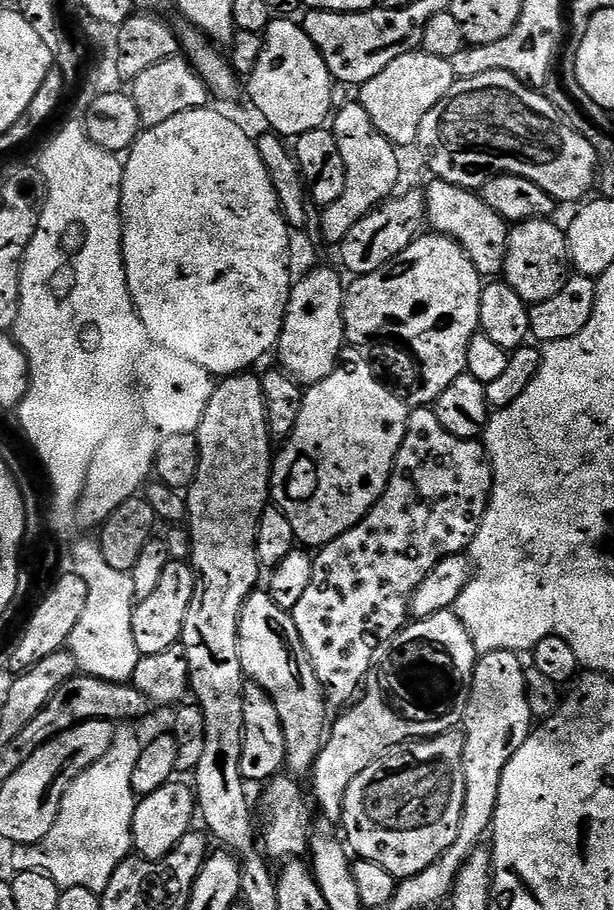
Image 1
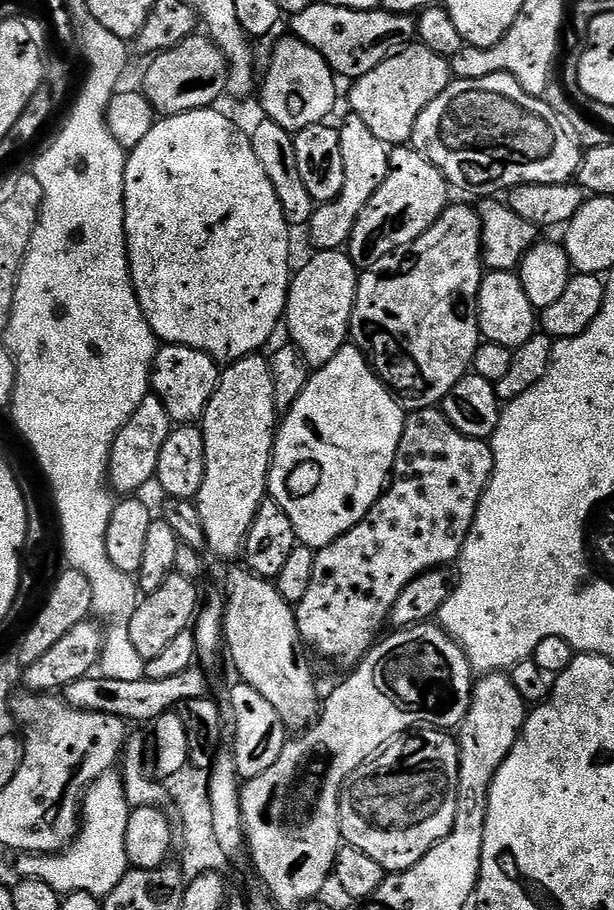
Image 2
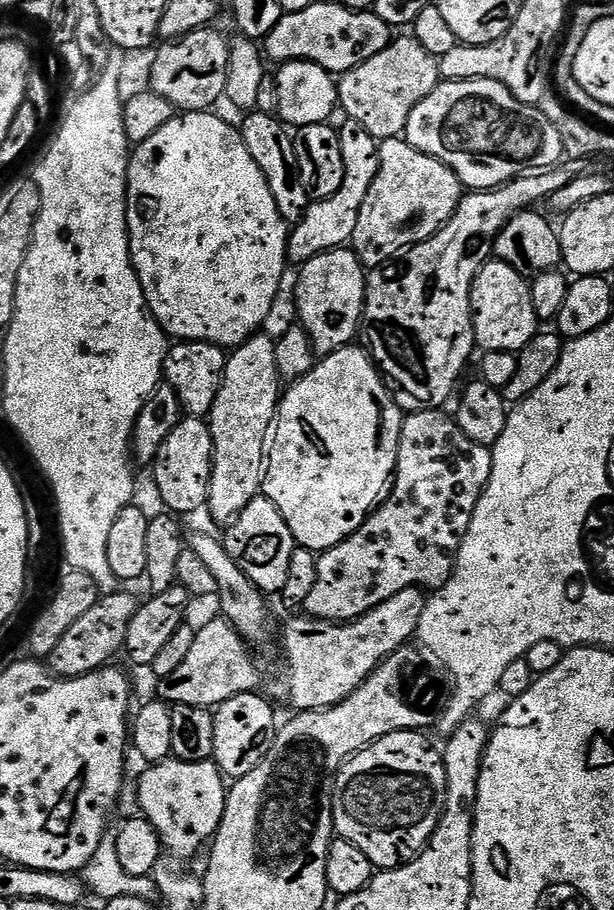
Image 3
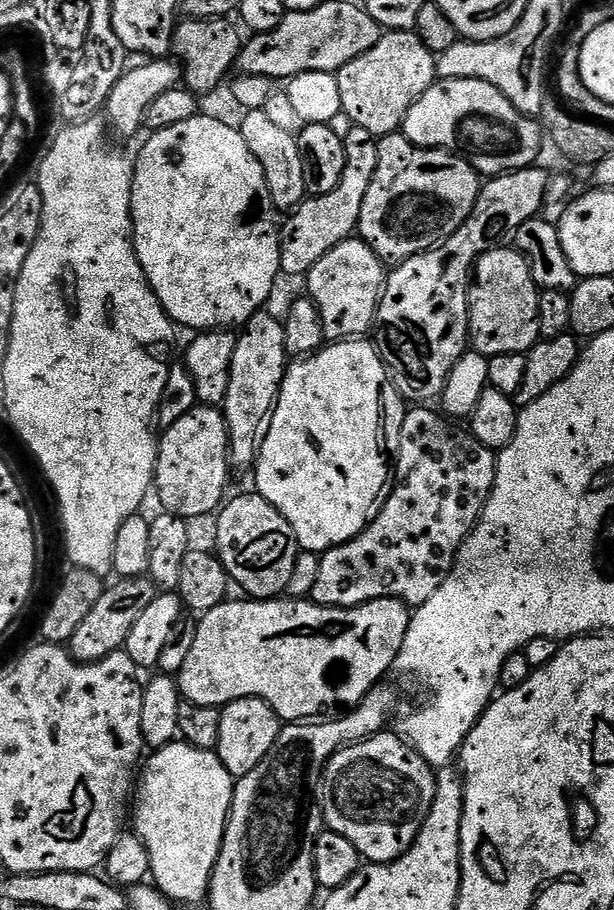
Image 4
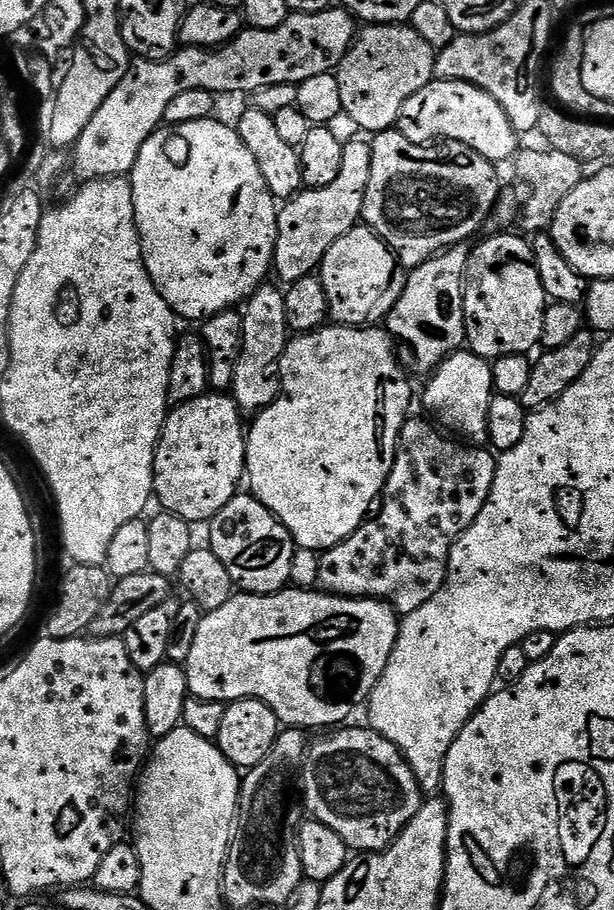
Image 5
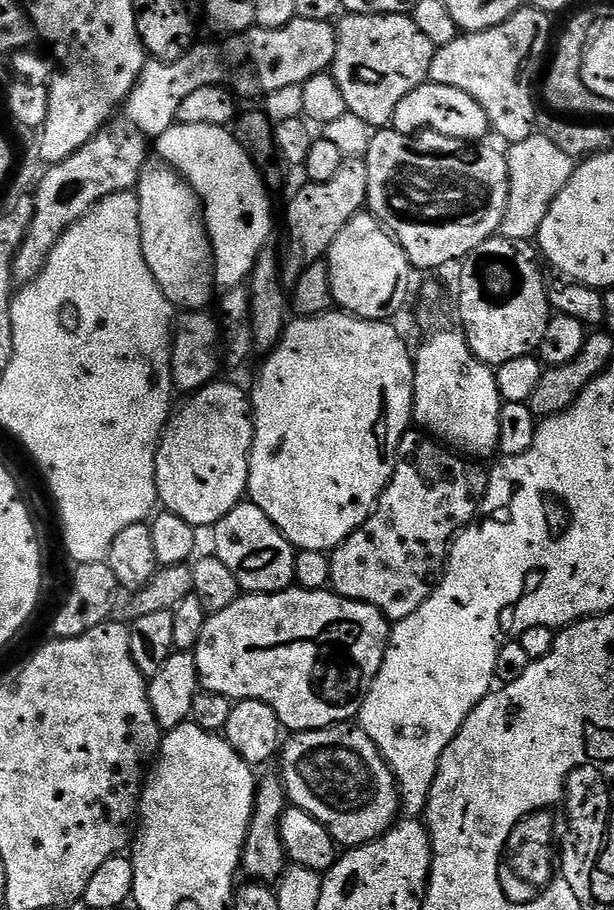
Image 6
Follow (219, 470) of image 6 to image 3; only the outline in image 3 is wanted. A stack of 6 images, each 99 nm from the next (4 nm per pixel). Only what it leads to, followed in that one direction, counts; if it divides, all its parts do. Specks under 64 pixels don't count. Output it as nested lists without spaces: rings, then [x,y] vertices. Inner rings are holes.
[[[185,415],[170,430],[170,438],[160,444],[150,471],[156,475],[156,492],[172,514],[180,512],[196,512],[205,507],[210,494],[210,478],[212,477],[212,455],[214,442],[208,429],[207,419],[199,416]]]

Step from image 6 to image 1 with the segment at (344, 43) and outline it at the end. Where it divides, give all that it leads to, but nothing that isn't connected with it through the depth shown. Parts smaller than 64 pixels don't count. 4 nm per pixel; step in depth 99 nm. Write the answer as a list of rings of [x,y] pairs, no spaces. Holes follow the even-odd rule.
[[[422,50],[402,54],[402,58],[394,58],[382,74],[374,74],[370,82],[359,85],[358,103],[370,114],[370,122],[397,149],[404,150],[420,139],[422,121],[456,84],[458,77],[454,74],[454,66],[446,58],[434,58],[434,54],[426,54]]]

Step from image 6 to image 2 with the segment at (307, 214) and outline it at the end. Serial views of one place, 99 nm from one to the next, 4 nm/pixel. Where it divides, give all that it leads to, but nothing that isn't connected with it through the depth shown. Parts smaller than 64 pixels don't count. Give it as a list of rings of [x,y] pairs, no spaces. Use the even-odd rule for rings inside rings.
[[[351,114],[345,116],[345,120],[339,121],[338,124],[340,141],[342,142],[342,162],[346,162],[346,182],[342,182],[342,194],[338,194],[338,198],[334,198],[330,202],[319,205],[313,211],[312,220],[306,225],[306,233],[308,232],[309,238],[312,239],[313,249],[322,252],[335,252],[347,245],[350,234],[354,230],[354,222],[358,218],[358,214],[362,214],[366,202],[370,202],[370,198],[374,194],[378,194],[378,186],[382,186],[382,182],[386,182],[388,177],[389,145],[383,144],[366,126],[366,122],[362,122],[362,118]]]

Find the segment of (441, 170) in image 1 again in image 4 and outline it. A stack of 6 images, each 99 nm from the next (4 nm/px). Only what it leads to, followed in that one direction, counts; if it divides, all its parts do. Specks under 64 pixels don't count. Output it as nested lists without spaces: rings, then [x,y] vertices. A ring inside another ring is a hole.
[[[437,79],[410,106],[402,135],[423,148],[446,148],[463,156],[484,178],[533,167],[539,161],[540,143],[546,140],[533,117],[518,111],[502,90],[481,80]]]

